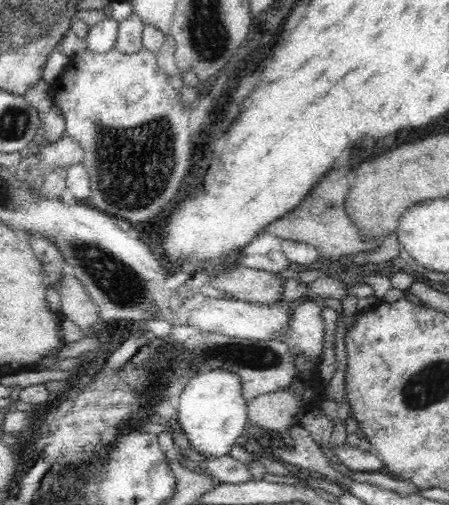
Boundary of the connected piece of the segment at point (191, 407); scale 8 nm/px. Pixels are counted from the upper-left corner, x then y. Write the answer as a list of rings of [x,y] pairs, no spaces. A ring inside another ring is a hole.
[[[203,370],[189,378],[179,395],[176,410],[177,418],[172,421],[174,426],[182,430],[189,440],[191,450],[195,450],[201,458],[231,456],[230,452],[243,433],[248,419],[239,377],[221,370]]]

